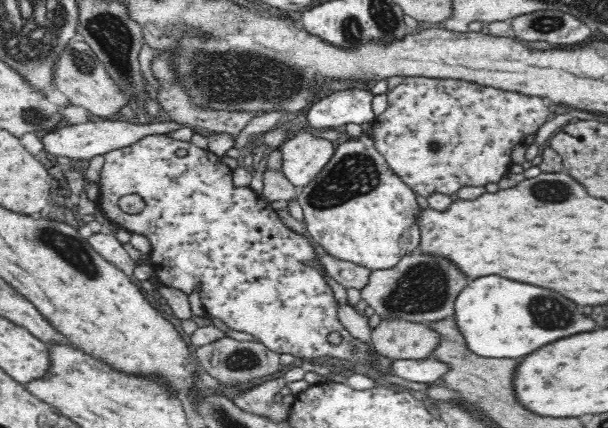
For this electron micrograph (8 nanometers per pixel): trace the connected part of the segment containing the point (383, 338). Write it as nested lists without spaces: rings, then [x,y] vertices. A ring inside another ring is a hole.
[[[385,318],[371,330],[371,340],[382,356],[422,360],[431,357],[441,336],[425,323]]]

